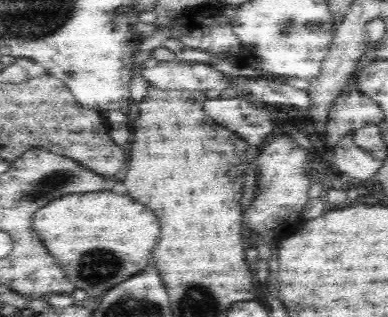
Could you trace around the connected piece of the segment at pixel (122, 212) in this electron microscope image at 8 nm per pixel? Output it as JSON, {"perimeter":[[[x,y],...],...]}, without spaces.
{"perimeter":[[[98,191],[97,194],[69,194],[59,198],[57,202],[51,202],[48,206],[35,212],[32,218],[33,230],[43,244],[47,246],[48,254],[55,256],[65,270],[65,276],[71,280],[71,284],[77,290],[87,292],[91,298],[99,298],[107,294],[113,286],[129,280],[133,274],[139,274],[145,270],[145,266],[151,264],[153,250],[161,238],[159,224],[153,216],[153,212],[137,202],[133,202],[129,196],[117,196],[113,191]]]}

